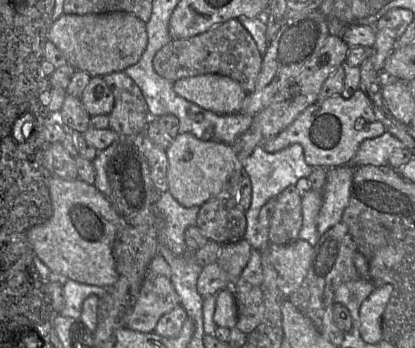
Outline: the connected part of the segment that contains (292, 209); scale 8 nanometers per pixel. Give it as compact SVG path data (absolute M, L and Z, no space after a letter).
M294 185L275 197L275 207L268 227L270 244L284 245L299 239L302 227L301 196Z

